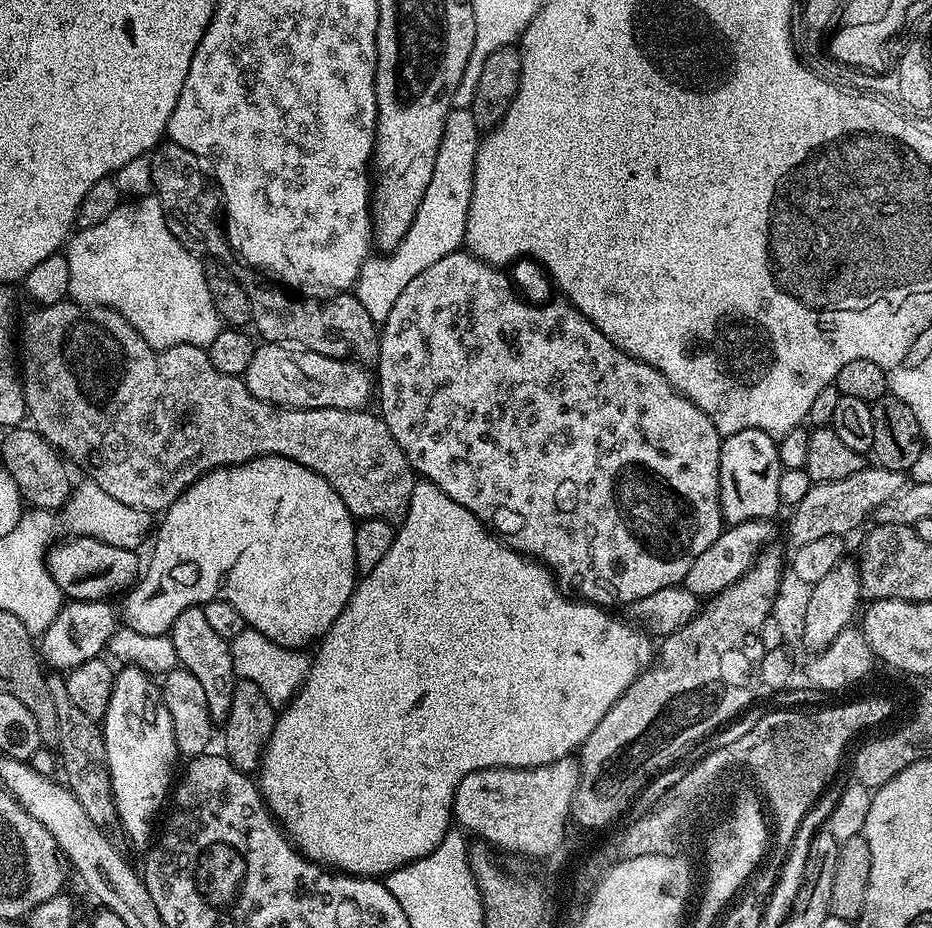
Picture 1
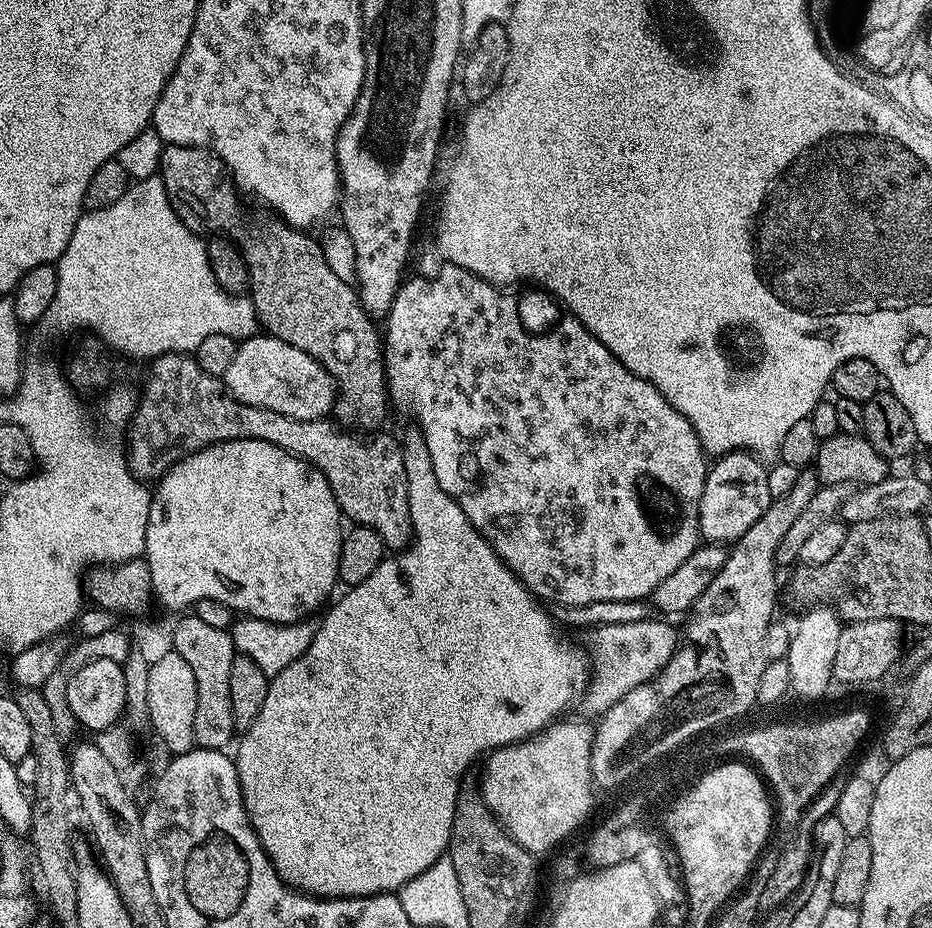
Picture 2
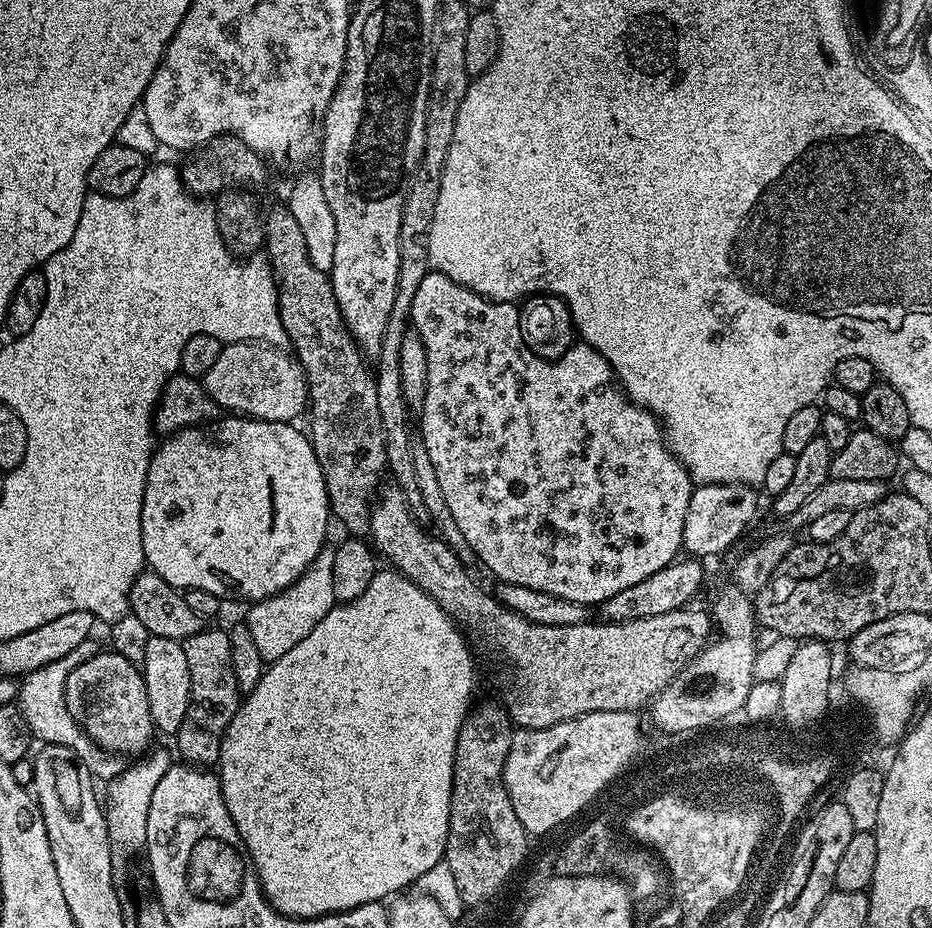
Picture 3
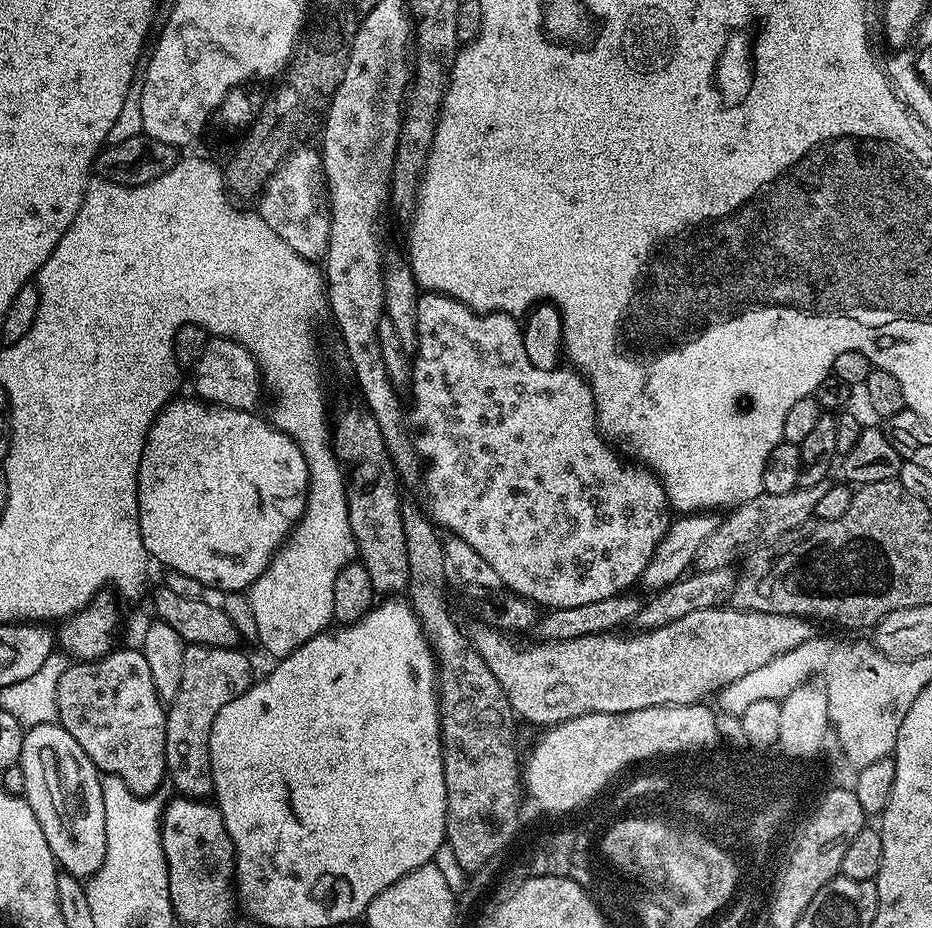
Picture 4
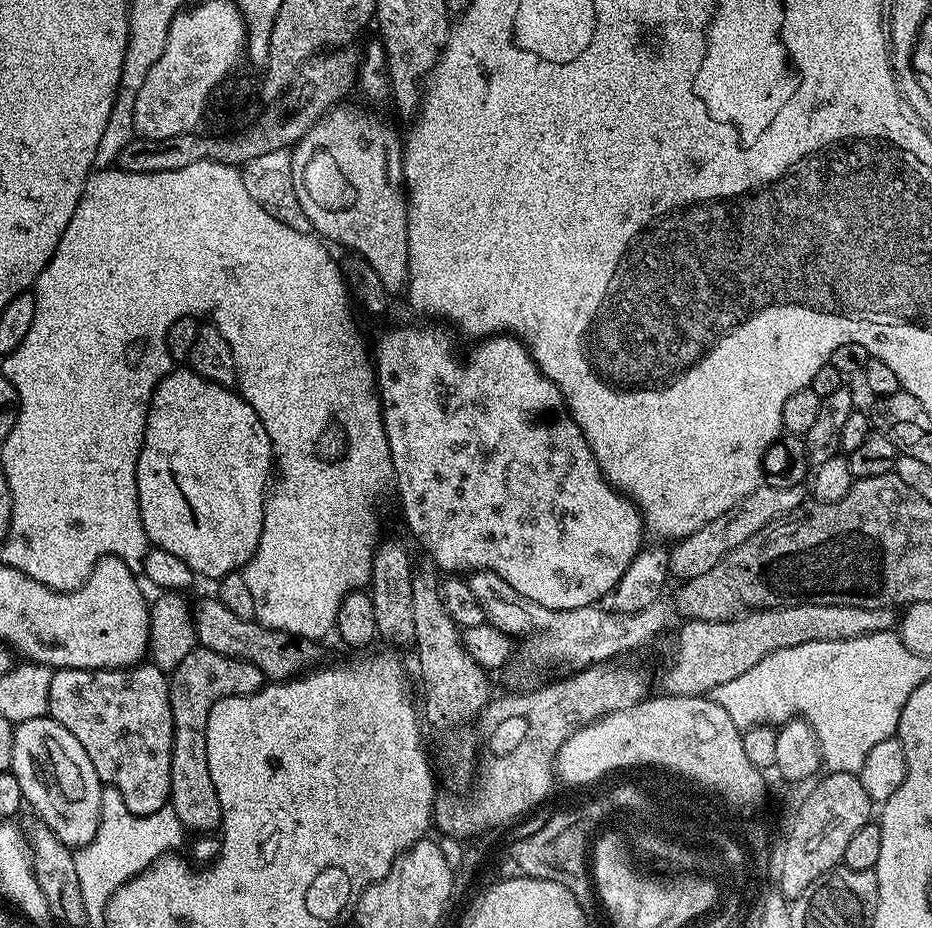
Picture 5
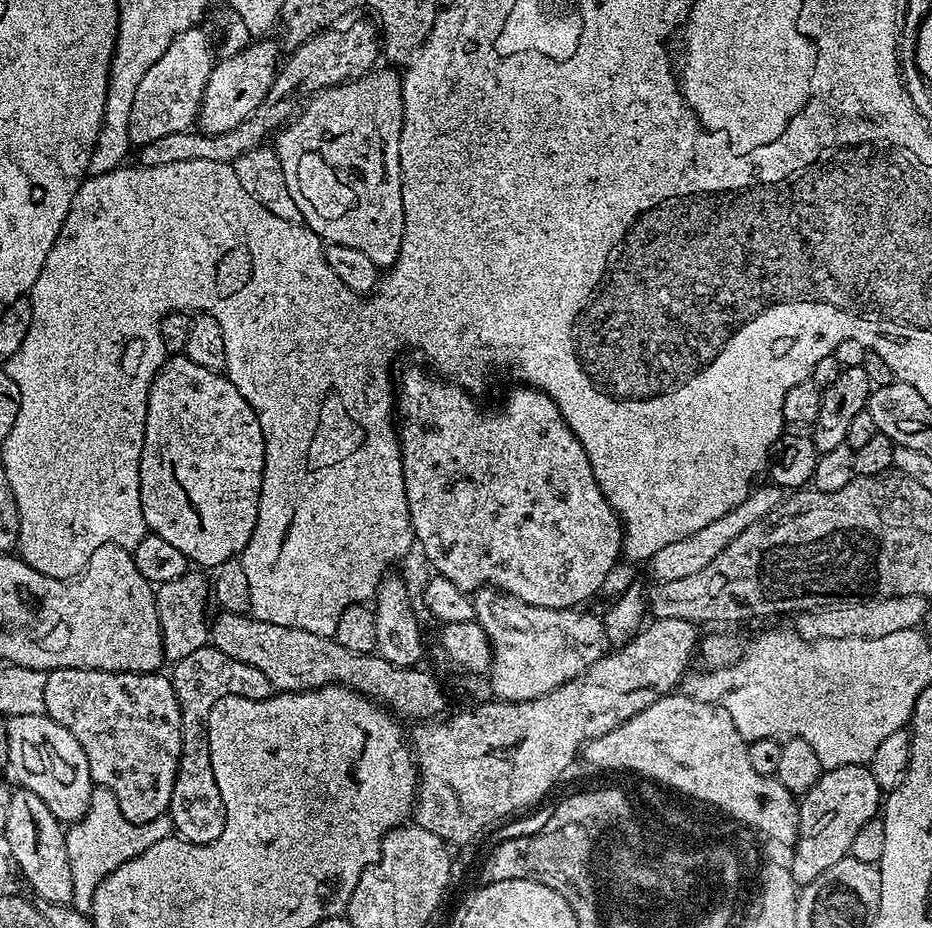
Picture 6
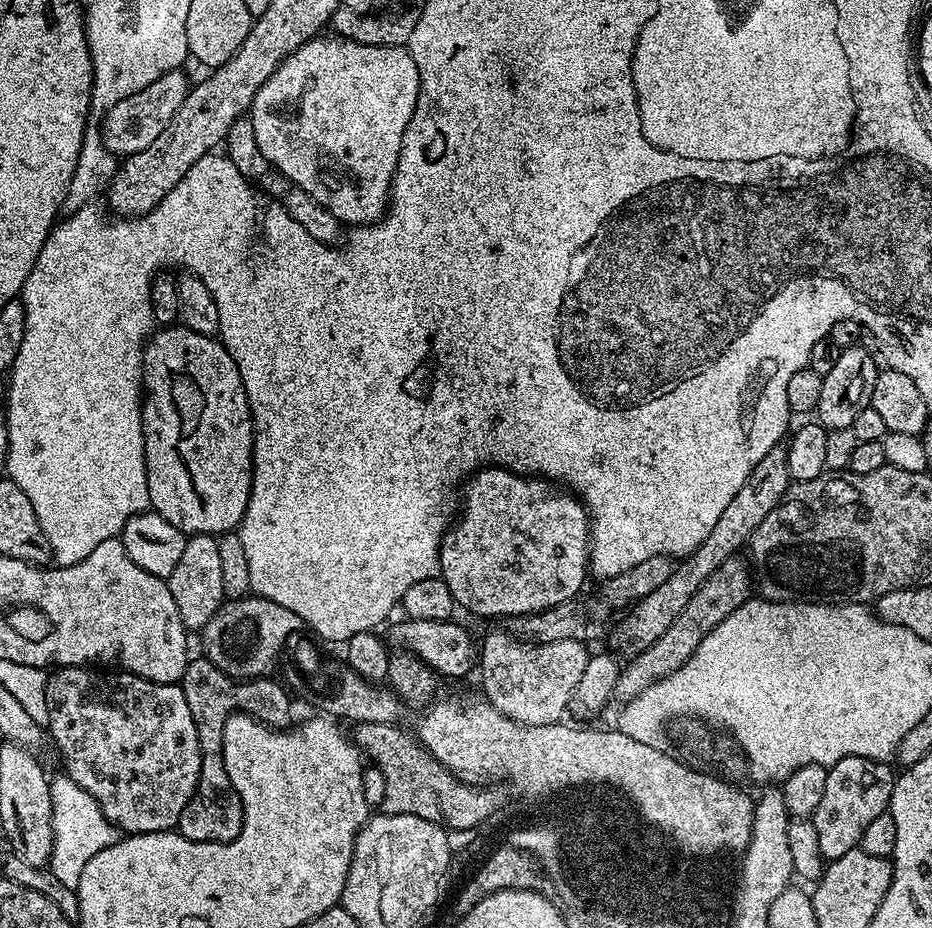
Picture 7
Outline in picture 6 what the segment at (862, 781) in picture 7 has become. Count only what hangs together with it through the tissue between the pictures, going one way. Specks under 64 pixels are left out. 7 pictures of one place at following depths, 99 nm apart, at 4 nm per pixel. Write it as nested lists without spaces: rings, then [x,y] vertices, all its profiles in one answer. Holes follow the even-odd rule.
[[[847,764],[821,771],[818,782],[809,792],[804,793],[798,804],[798,841],[794,846],[790,876],[804,886],[834,862],[843,860],[852,850],[858,830],[866,822],[877,819],[882,808],[882,789],[874,778],[871,767],[862,764]]]

